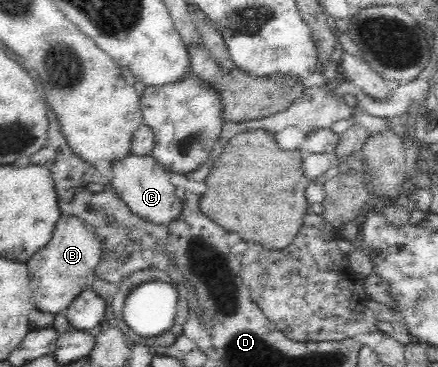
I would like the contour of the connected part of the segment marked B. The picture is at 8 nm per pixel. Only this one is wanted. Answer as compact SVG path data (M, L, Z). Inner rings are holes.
M61 215L48 246L34 254L34 258L28 262L34 306L50 314L66 310L72 304L72 300L84 290L88 274L95 271L101 254L101 240L81 218Z

